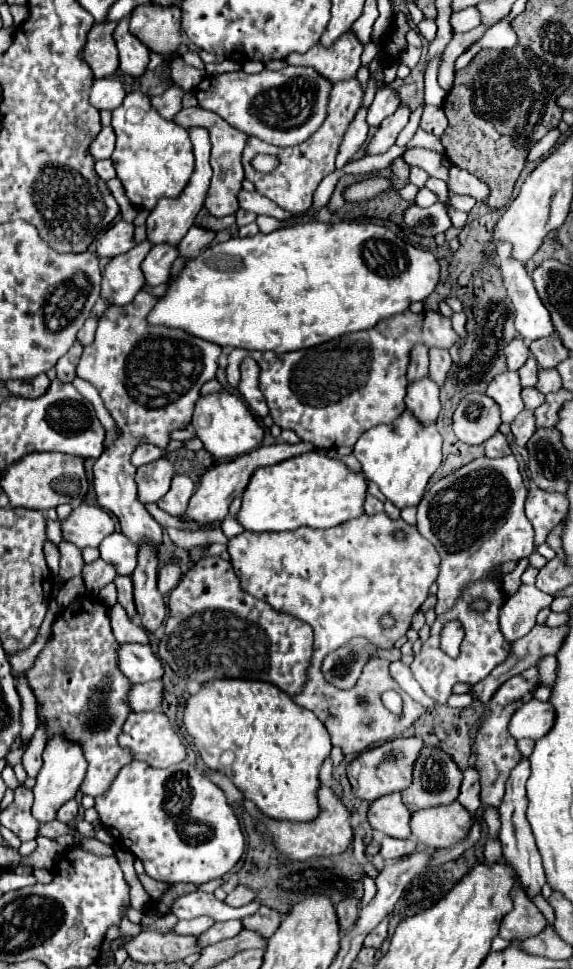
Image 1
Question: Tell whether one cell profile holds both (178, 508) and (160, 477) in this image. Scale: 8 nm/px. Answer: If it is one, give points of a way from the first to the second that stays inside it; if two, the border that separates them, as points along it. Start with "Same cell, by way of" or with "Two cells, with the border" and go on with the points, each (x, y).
Two cells, with the border (157, 503), (170, 489), (172, 478), (176, 472)

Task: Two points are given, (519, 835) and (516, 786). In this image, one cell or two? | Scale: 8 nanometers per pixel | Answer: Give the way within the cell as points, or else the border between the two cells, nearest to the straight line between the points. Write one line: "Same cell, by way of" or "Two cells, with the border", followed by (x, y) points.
Same cell, by way of (519, 811)

